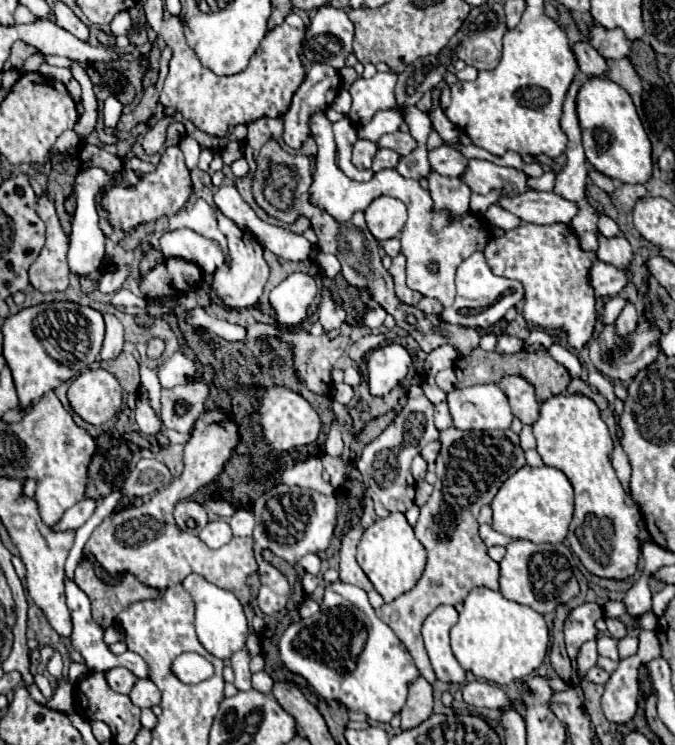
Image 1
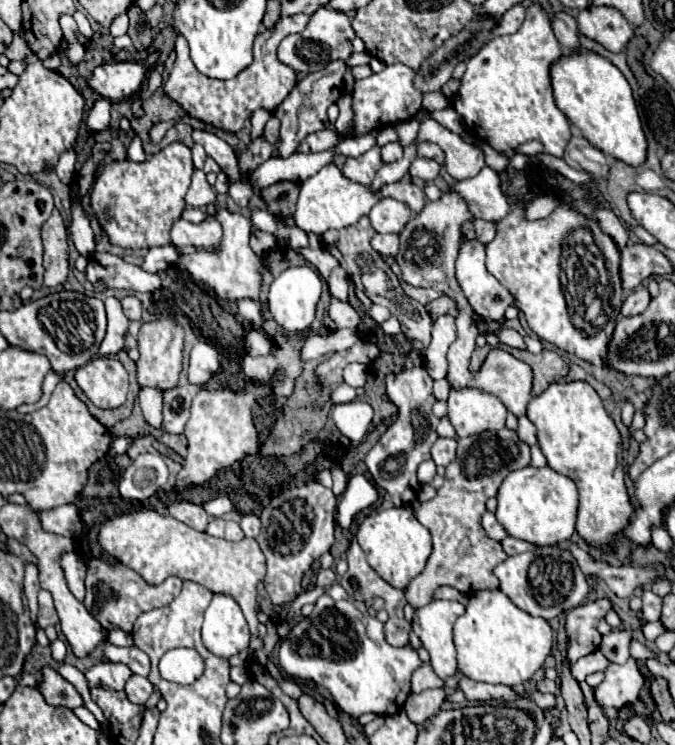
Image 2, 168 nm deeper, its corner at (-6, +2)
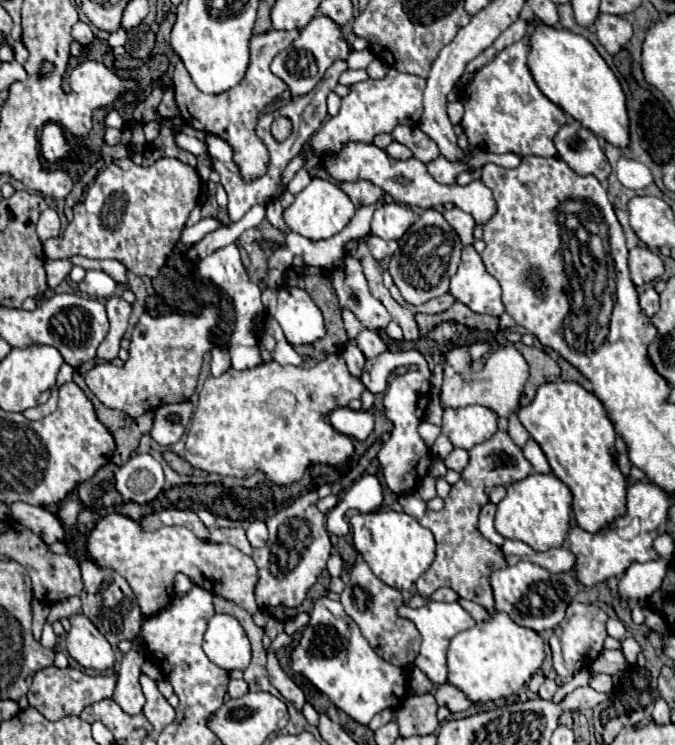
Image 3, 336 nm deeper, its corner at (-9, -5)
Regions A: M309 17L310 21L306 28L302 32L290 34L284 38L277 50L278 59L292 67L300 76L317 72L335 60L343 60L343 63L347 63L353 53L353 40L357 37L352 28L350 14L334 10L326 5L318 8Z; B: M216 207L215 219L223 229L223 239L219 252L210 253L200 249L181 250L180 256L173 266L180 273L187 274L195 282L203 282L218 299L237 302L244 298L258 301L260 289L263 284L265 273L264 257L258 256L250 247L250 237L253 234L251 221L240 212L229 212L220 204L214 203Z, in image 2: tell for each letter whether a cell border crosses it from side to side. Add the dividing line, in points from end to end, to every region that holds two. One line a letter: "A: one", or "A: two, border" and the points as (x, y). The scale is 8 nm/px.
A: one
B: one

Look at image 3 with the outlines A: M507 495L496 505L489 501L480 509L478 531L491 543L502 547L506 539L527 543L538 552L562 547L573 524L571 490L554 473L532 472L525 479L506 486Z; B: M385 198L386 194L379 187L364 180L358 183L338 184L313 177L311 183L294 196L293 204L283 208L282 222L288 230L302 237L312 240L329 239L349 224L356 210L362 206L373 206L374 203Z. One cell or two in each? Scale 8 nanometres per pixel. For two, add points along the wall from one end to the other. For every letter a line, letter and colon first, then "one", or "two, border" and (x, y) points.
A: two, border (496, 506), (493, 525), (504, 538)
B: two, border (340, 184), (340, 190), (356, 209)

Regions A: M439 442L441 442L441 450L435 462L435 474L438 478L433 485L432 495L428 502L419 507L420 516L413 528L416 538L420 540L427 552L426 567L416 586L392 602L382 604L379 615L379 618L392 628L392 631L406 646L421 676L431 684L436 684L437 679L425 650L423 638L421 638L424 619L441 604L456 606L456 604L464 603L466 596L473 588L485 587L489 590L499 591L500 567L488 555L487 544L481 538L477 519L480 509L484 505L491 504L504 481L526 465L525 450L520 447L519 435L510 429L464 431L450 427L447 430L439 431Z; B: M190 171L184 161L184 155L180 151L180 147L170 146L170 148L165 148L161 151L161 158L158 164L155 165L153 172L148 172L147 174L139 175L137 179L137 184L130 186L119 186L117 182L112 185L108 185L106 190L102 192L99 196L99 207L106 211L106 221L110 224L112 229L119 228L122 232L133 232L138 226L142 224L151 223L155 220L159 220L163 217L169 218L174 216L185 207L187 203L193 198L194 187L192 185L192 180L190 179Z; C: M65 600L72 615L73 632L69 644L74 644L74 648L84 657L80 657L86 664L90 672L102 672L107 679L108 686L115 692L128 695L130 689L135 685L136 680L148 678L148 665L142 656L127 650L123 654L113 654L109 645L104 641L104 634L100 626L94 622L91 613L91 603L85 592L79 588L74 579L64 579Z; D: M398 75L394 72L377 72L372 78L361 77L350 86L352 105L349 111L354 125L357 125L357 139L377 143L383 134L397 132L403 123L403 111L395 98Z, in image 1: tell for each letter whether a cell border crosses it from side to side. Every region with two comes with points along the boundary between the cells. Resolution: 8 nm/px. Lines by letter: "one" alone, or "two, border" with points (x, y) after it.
A: one
B: one
C: two, border (102, 672), (111, 667), (123, 666), (138, 678)
D: two, border (399, 108), (392, 107), (379, 110), (358, 128)

